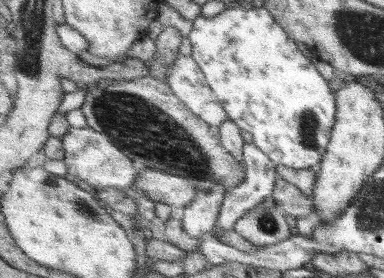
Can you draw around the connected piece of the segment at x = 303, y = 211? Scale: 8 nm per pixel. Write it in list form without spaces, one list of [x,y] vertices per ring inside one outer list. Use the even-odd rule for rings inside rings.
[[[279,176],[276,179],[272,197],[279,208],[287,211],[288,215],[295,218],[306,216],[314,209],[313,202],[308,196],[296,185]]]

